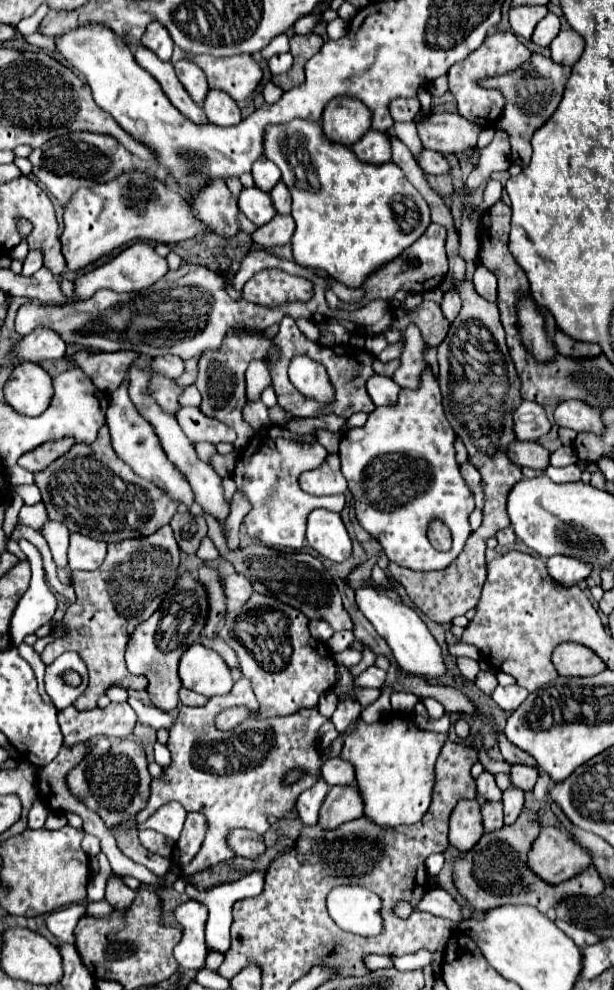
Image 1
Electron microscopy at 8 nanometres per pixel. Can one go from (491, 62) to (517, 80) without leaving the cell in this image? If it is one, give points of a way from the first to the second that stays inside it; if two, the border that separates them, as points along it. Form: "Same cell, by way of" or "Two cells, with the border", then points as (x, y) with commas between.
Two cells, with the border (482, 80), (491, 76), (498, 76), (506, 73), (511, 73), (513, 70), (515, 70), (515, 68), (522, 66), (523, 62), (525, 62)

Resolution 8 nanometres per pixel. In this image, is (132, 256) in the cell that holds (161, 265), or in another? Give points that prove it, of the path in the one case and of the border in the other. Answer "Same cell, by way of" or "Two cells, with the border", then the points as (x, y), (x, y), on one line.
Same cell, by way of (138, 266)

